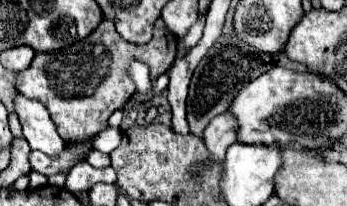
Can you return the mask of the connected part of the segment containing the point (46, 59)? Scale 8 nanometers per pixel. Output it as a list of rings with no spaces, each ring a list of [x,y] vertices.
[[[104,19],[96,31],[92,31],[88,37],[84,37],[82,41],[60,49],[60,51],[50,51],[50,53],[36,53],[36,57],[32,59],[32,65],[28,69],[24,69],[22,73],[16,75],[16,89],[26,95],[28,99],[36,99],[40,101],[48,111],[50,117],[58,129],[58,135],[66,141],[66,143],[84,143],[94,139],[100,131],[108,129],[108,117],[124,107],[124,103],[128,101],[128,97],[134,93],[134,81],[128,75],[128,65],[130,59],[142,59],[142,63],[146,63],[150,67],[150,75],[154,75],[154,79],[158,79],[158,75],[166,73],[174,59],[176,59],[176,47],[178,47],[178,37],[168,31],[168,27],[164,25],[162,19],[158,19],[154,23],[154,37],[148,45],[132,45],[126,43],[118,33],[112,21]]]

